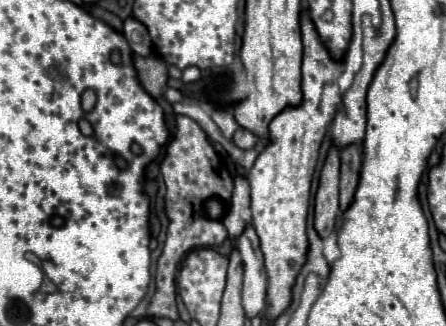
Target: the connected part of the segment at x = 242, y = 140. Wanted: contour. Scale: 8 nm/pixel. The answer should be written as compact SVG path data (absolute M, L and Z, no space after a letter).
M237 129L233 141L235 141L235 145L241 147L241 149L251 149L251 147L257 145L259 139L257 139L257 135L253 135L253 133L247 131L247 129Z

